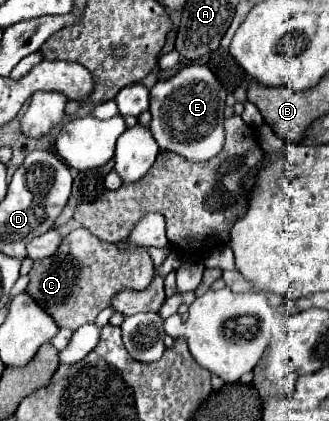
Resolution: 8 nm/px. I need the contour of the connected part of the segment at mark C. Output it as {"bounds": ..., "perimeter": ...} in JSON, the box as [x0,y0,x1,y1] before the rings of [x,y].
{"bounds":[27,227,153,331],"perimeter":[[[81,227],[63,239],[57,257],[53,255],[35,261],[29,277],[31,283],[27,293],[55,319],[61,329],[75,331],[85,323],[93,323],[97,313],[109,307],[119,289],[145,289],[153,279],[153,261],[147,247],[127,241],[125,249],[119,249],[115,243],[105,243],[89,229]]]}

